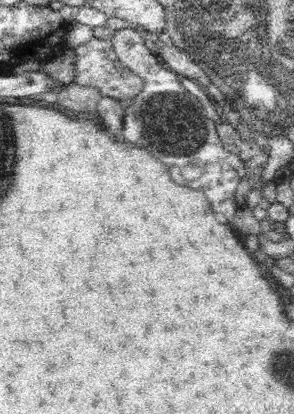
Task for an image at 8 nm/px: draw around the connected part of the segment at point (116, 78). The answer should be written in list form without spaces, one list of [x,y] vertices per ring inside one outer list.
[[[93,37],[90,42],[78,46],[75,49],[76,78],[74,78],[74,81],[96,85],[100,87],[102,95],[112,95],[120,99],[126,98],[129,101],[142,88],[143,81],[120,60],[114,49],[113,38]]]

